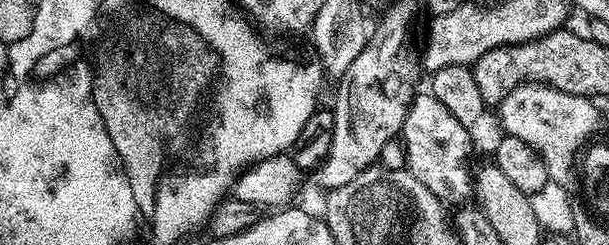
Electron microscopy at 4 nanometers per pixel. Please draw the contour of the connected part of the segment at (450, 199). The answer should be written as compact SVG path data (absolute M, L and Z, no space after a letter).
M429 93L415 94L408 113L404 117L400 142L406 151L405 170L410 171L412 177L416 177L416 181L420 181L420 185L424 185L424 189L428 189L437 199L442 200L443 204L462 205L471 198L472 173L470 169L466 169L466 162L469 161L470 155L472 156L470 128L460 125L460 121L456 121L456 117L452 117L452 113L448 113L448 109L444 109L444 105L440 105L440 101L436 101L434 95Z

